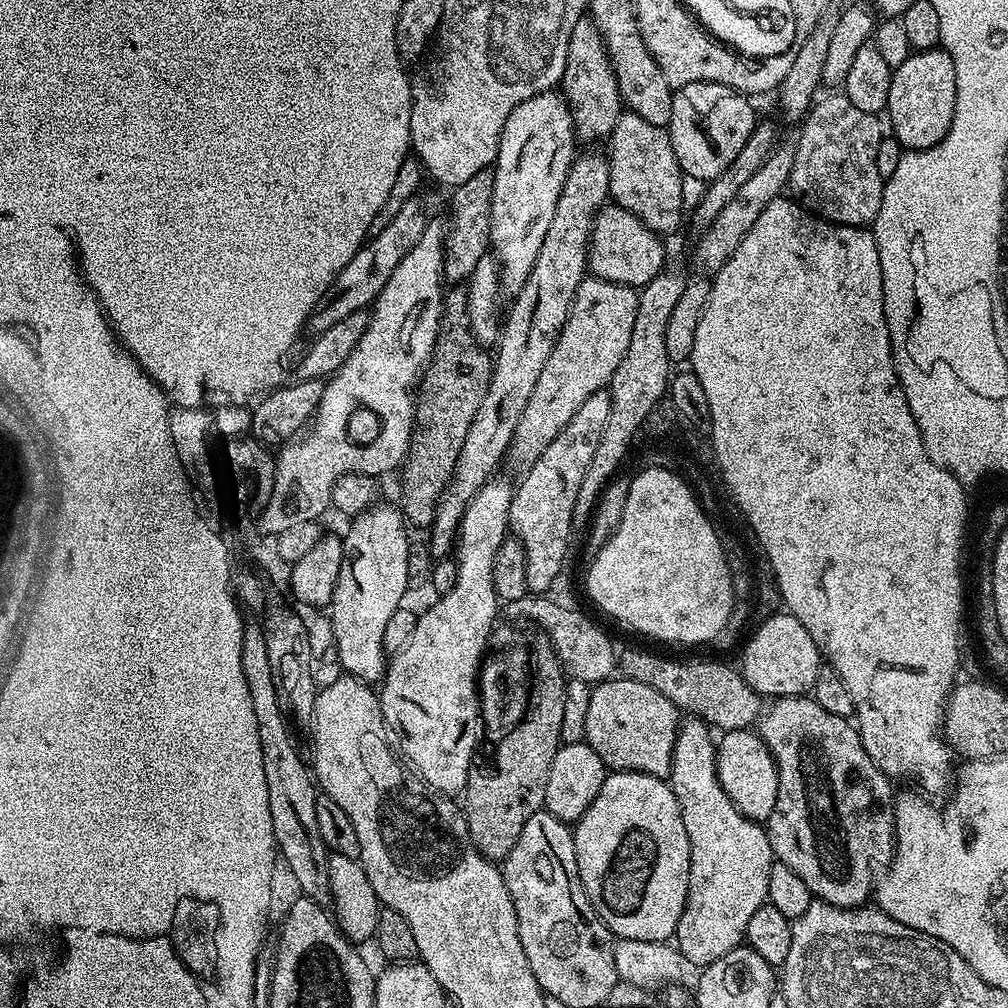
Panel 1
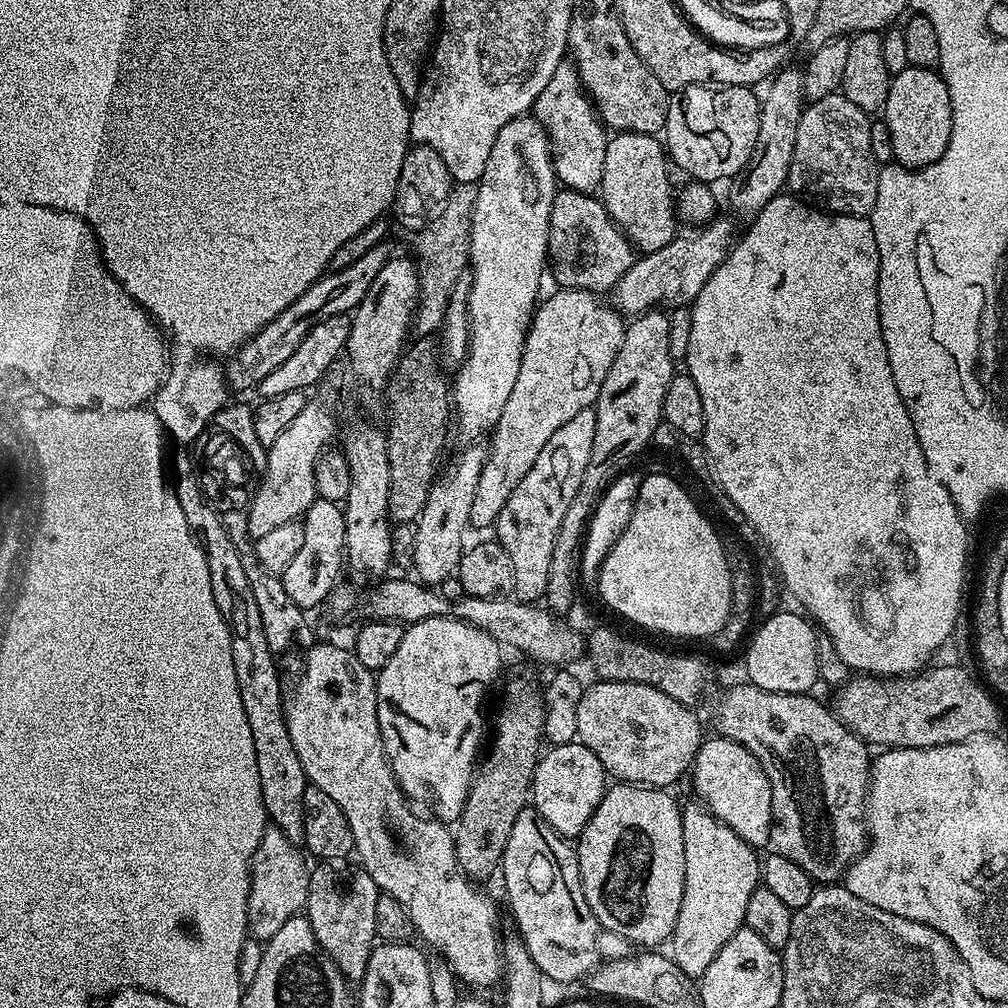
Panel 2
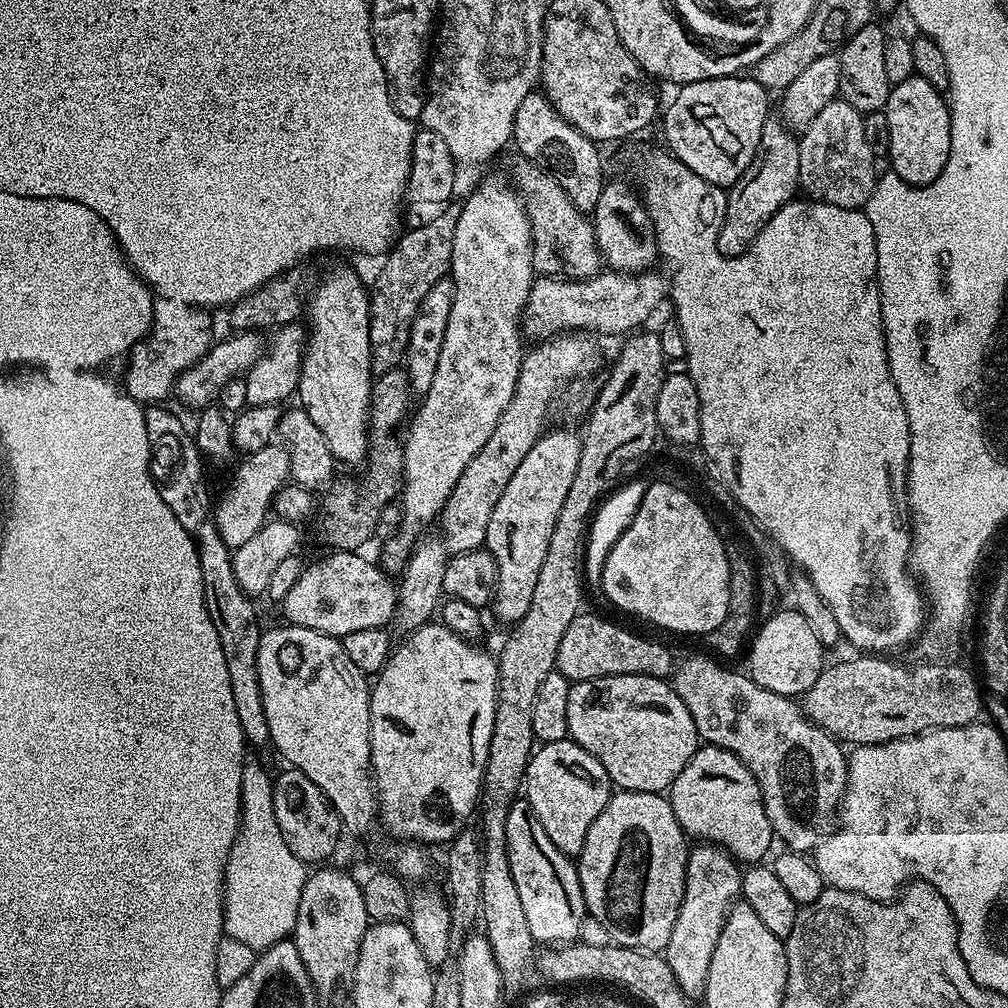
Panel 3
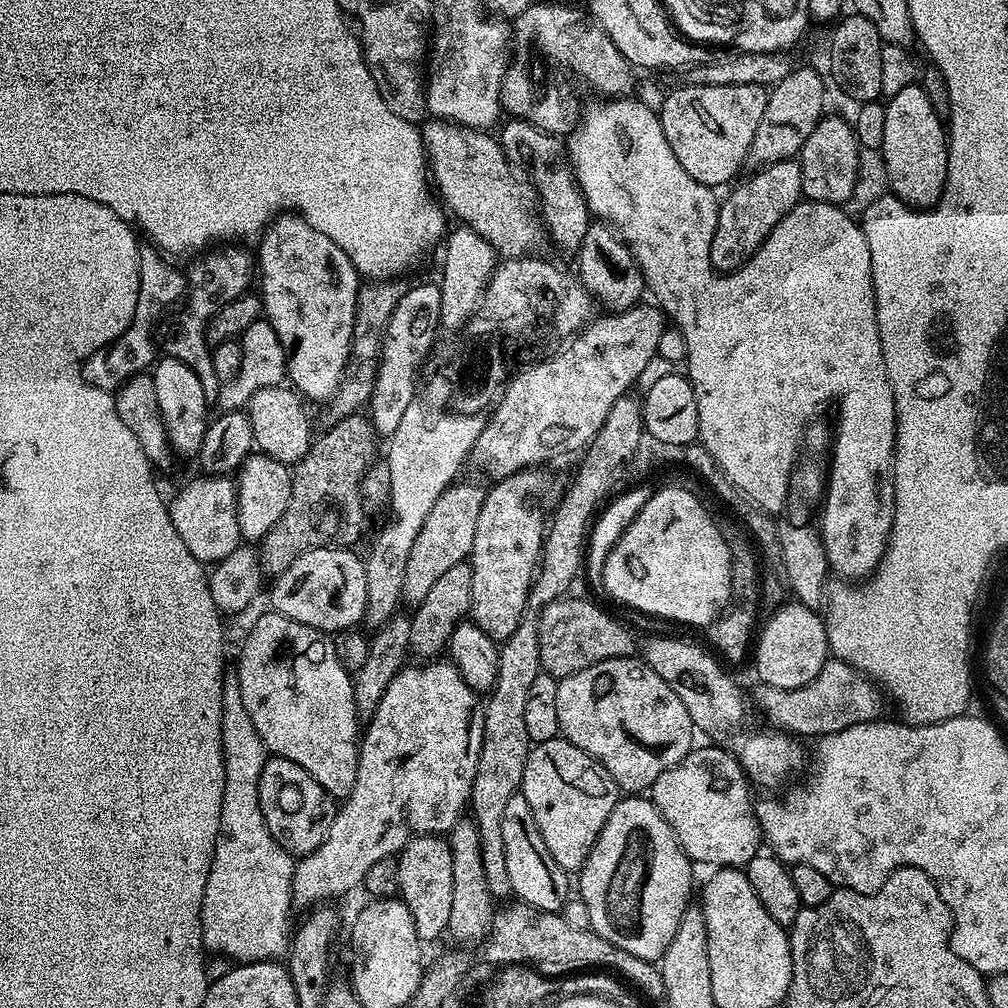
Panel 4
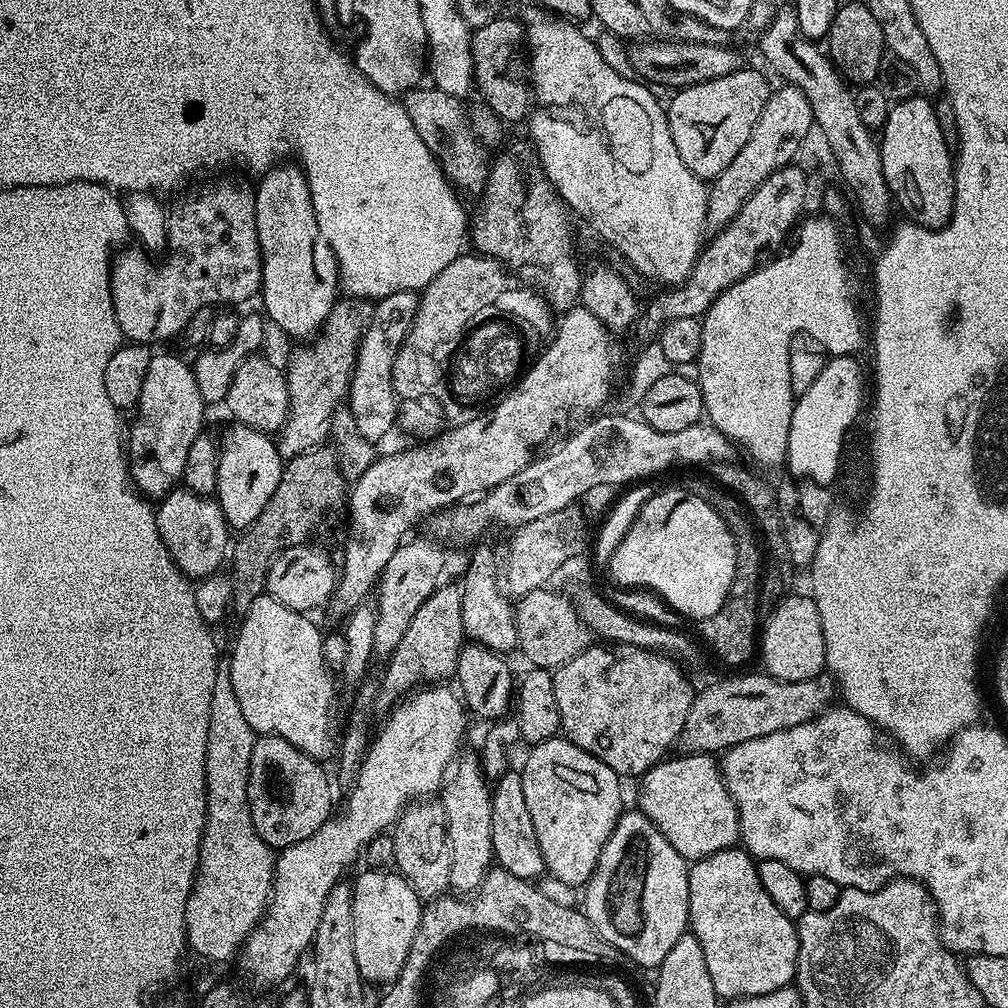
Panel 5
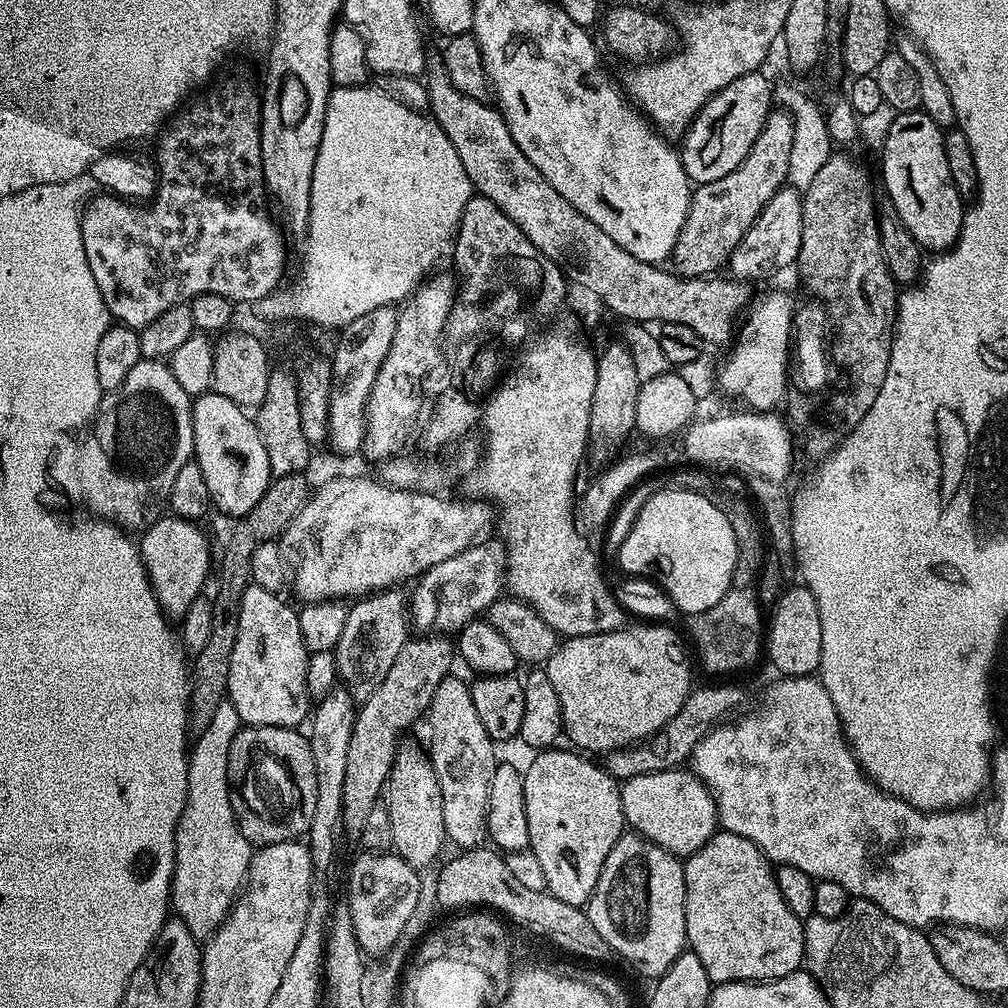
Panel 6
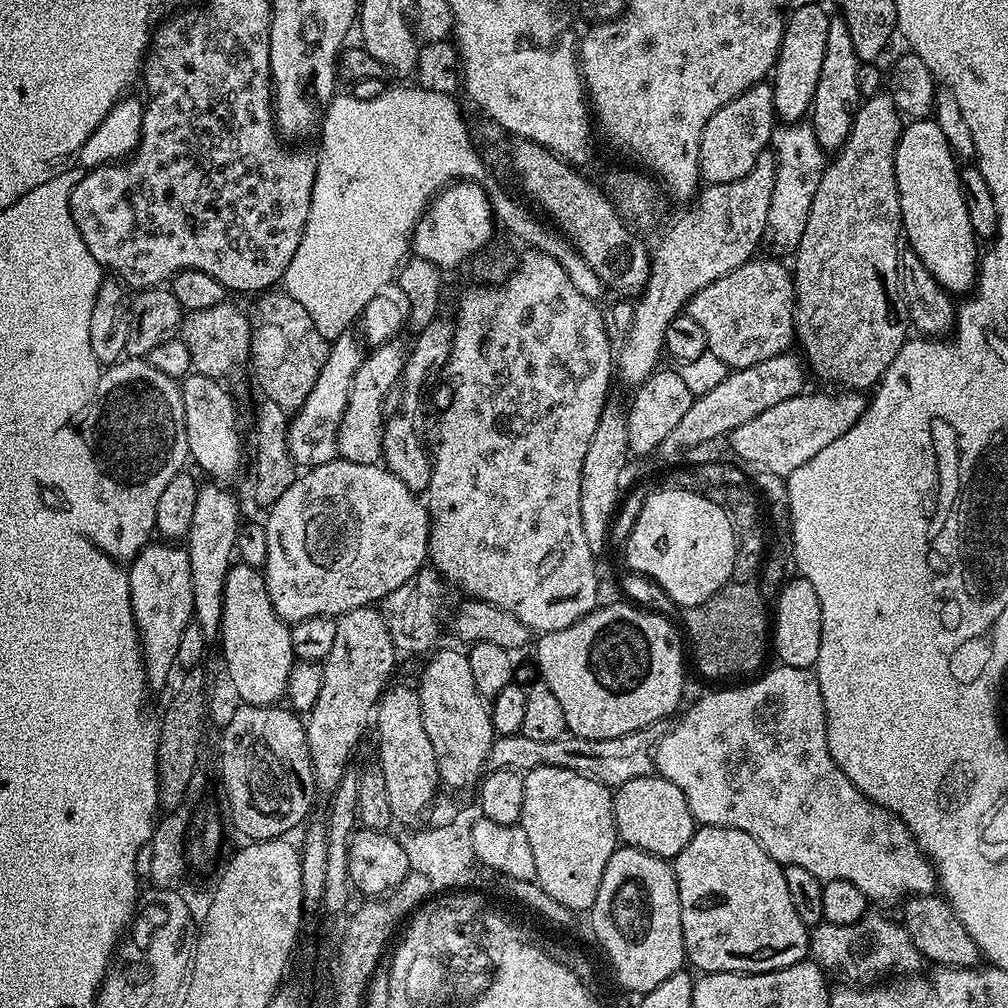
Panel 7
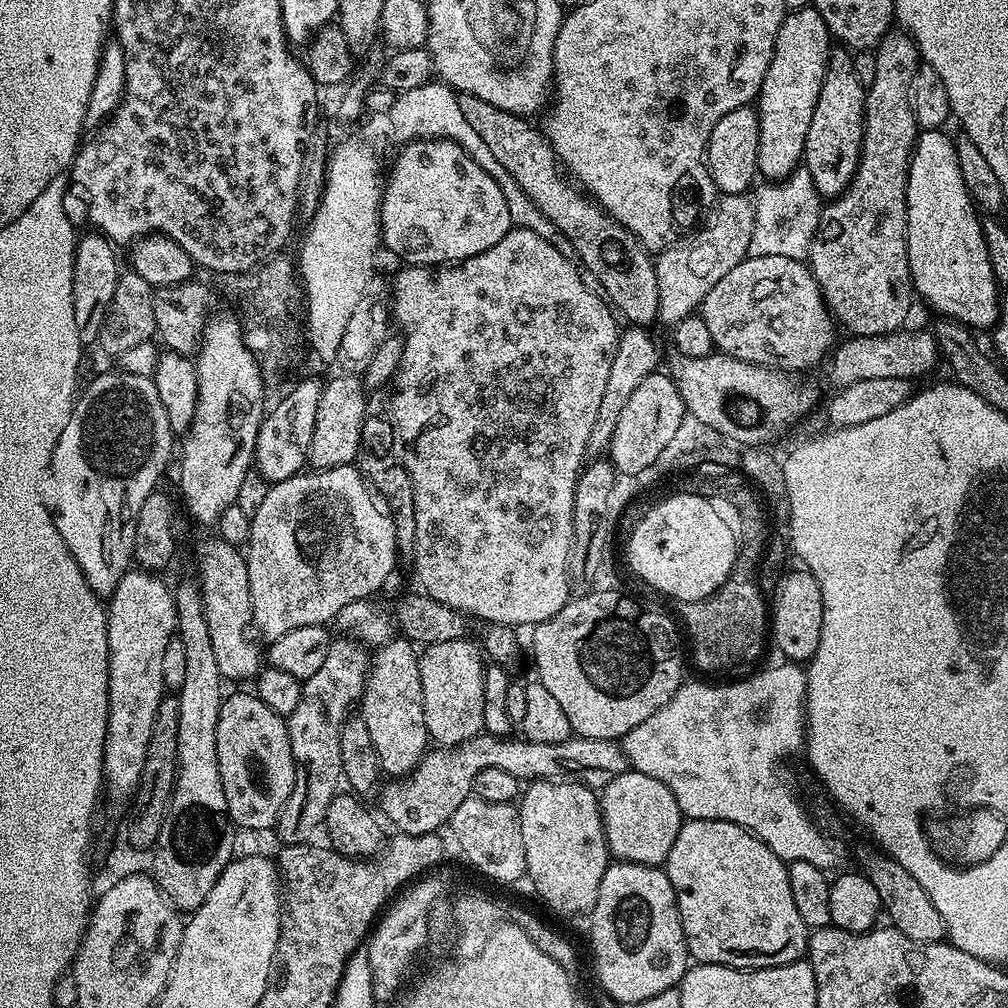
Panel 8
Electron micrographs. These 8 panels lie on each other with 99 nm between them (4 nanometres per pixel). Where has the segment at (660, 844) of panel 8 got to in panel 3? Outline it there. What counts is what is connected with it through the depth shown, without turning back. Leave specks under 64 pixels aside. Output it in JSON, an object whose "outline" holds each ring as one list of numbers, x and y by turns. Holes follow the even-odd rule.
{"outline":[[711,746,697,747,690,762,682,766,682,774,674,778,667,798,685,834,723,848,741,865,759,865,760,859,773,851,774,833,770,818,766,818,762,790,754,774,734,754]]}

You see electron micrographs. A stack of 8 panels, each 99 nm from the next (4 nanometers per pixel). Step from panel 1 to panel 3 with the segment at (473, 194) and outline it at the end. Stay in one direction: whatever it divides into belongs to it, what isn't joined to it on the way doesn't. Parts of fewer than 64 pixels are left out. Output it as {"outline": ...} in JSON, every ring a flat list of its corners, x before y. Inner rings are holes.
{"outline":[[448,206,434,222,408,228,405,236,403,233,383,257,384,265,376,281,370,284,370,342,372,370,376,376,401,367,420,303,439,280,449,275,454,250,454,226,459,213,459,207]]}

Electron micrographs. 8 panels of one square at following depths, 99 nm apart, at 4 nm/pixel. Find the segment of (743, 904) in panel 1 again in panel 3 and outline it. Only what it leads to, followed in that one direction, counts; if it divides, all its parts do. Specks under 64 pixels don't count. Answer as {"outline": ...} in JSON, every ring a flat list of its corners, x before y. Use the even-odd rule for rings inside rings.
{"outline":[[701,843,688,854,682,906,678,918,674,918,674,930,670,930,670,942,662,950,665,962,674,970,674,978,684,995,689,998,703,997,706,974,710,974,710,958,714,958,714,946,718,934,728,917,728,911,740,896,742,868,723,848]]}

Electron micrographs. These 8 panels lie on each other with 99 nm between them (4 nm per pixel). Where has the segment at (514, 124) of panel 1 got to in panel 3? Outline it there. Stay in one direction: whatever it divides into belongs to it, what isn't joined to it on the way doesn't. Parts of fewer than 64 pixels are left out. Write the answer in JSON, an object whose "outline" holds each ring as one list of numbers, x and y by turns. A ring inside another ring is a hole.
{"outline":[[500,176,486,177,485,180,469,194,468,201,466,201,465,204,461,203,459,205,460,213,458,214,458,222,454,226,454,250,452,251,452,267,450,269,450,279,454,286,454,306,450,306,450,322,446,322,446,334,442,340,442,354,438,356,438,366,434,370,434,378,430,382,430,390,423,393,421,400,424,401,421,402,420,409,418,409,417,412,415,409,415,411,411,413,410,423,407,425,407,428,409,427,408,436,406,428,406,435,403,437,403,520,400,523,399,531,383,541,382,546,384,546,384,549,380,552,381,561,379,560,384,571,389,574,399,573,404,565,408,563,408,557,412,555,412,549,415,548,418,537,427,529,424,527,426,527,431,520,433,523,433,521,439,517,440,513,444,511,444,503,450,498,450,494,454,490,458,478,462,478,462,470,466,470,466,466,470,466,470,458,474,458,474,454,478,454,478,450,482,450,482,446,486,446,486,438,490,438,490,434,494,434,494,426,498,426,498,422,502,418,506,406,510,406,510,398,514,398,514,394,516,393,520,364,524,361,526,351,525,345,520,345,520,340,522,341,522,317,524,308,528,304,528,295,532,289,532,281,534,279,534,269,532,267,532,222,528,218,528,211,524,209,524,201,520,193,516,191,515,187,513,187,505,177,504,180]]}

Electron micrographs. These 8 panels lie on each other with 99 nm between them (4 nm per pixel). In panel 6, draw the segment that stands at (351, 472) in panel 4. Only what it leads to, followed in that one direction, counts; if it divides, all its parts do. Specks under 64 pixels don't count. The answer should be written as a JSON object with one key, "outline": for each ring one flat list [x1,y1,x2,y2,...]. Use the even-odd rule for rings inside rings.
{"outline":[[295,472,289,476,277,476,271,481,268,489,258,499,258,504,244,516,235,521,232,533,224,544,224,553,219,553,220,585,214,595,214,626,210,626,210,639,206,646,194,656,194,703,190,708,190,728,193,733,200,733,210,726,210,718,214,718,214,710,222,702,228,690,230,674,230,654,234,654,234,642,238,642,238,610,242,602,242,594,248,589,252,578,252,559,254,550,262,542,283,537,288,523,298,514,298,510,308,500,307,475]]}

